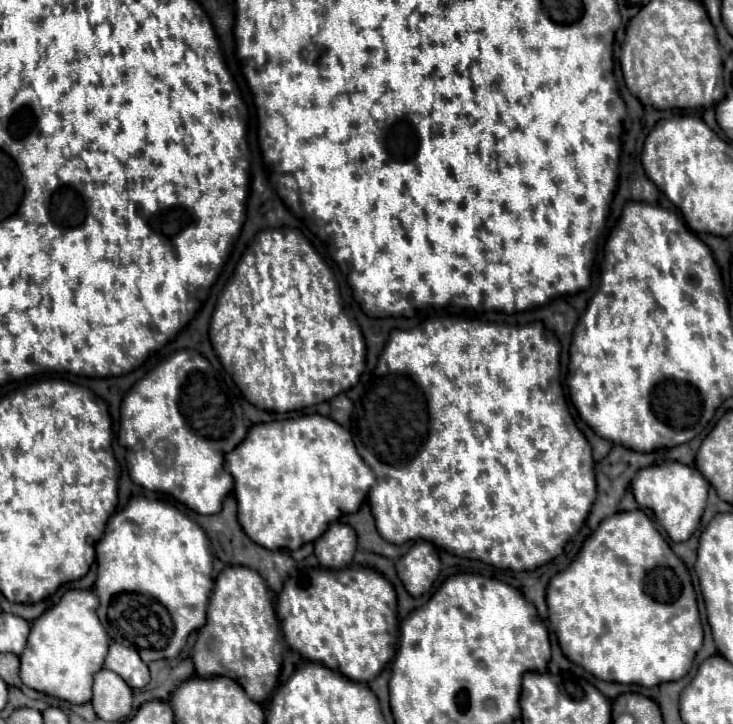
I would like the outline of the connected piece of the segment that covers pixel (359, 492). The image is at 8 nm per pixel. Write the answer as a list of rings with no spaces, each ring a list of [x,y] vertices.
[[[321,414],[251,426],[243,444],[227,452],[225,468],[235,480],[235,498],[239,504],[239,524],[243,526],[243,532],[267,550],[291,552],[317,540],[331,520],[337,520],[341,514],[357,512],[375,482],[375,474],[355,450],[349,430]]]

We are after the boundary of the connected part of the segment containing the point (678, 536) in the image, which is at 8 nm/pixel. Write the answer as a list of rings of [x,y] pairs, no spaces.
[[[675,460],[641,468],[635,474],[635,480],[631,482],[631,492],[639,506],[649,508],[655,514],[655,518],[659,520],[659,524],[665,528],[673,542],[689,540],[689,536],[699,526],[699,520],[707,504],[707,490],[709,482],[695,466],[687,466]]]

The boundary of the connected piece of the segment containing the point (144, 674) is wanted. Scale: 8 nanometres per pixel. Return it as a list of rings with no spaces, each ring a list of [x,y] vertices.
[[[111,644],[109,654],[105,658],[105,668],[119,674],[129,688],[143,688],[149,682],[147,664],[139,658],[135,648],[123,644]]]

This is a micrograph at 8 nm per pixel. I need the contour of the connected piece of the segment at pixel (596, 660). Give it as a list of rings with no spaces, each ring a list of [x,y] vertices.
[[[643,510],[617,512],[617,514],[609,516],[609,518],[605,518],[597,526],[597,530],[583,542],[583,548],[581,548],[579,556],[569,564],[569,568],[563,570],[563,572],[559,572],[559,574],[555,574],[551,578],[551,582],[547,586],[547,606],[549,606],[549,624],[557,632],[559,646],[561,646],[563,654],[571,662],[575,662],[577,666],[581,666],[589,674],[593,674],[595,678],[601,678],[601,680],[607,680],[607,682],[619,682],[619,684],[635,684],[637,682],[639,686],[651,688],[651,686],[657,686],[661,682],[679,680],[679,678],[683,678],[691,670],[693,658],[695,658],[697,650],[703,644],[703,628],[701,628],[697,600],[695,600],[695,590],[693,590],[689,572],[687,572],[683,560],[669,548],[669,544],[665,542],[665,538],[655,528],[653,520]]]

